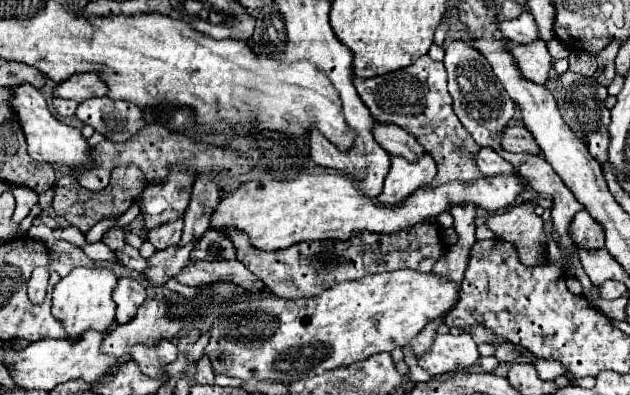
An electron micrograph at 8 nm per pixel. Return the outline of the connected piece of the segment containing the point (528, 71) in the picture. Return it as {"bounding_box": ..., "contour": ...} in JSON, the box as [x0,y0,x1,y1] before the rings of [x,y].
{"bounding_box":[506,41,552,83],"contour":[[[506,41],[508,51],[512,53],[520,75],[532,83],[544,83],[548,79],[552,57],[546,49],[546,43],[532,41],[530,45],[514,45],[514,41]]]}

